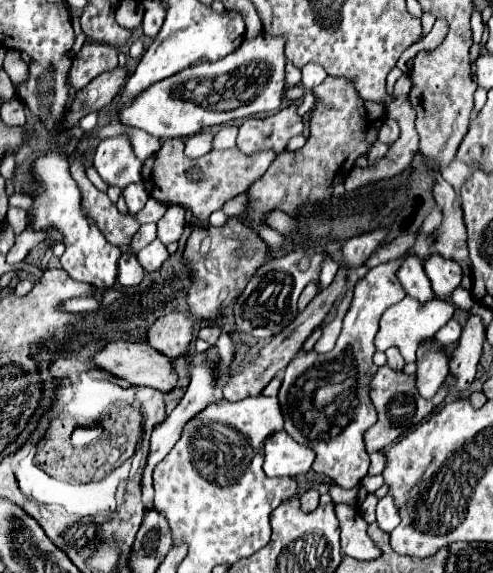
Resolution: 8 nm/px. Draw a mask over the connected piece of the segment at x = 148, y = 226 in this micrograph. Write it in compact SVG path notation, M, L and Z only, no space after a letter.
M145 223L141 225L141 229L135 233L133 241L131 241L131 251L133 253L139 253L143 247L147 247L153 239L157 237L157 227L155 223Z

